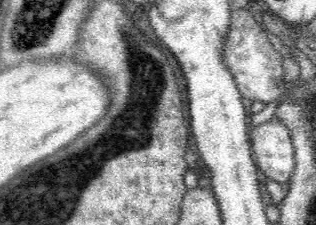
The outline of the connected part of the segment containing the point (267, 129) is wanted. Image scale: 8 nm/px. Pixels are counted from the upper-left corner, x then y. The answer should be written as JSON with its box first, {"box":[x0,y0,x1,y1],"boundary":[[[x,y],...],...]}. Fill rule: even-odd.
{"box":[249,116,296,187],"boundary":[[[275,116],[252,129],[249,136],[256,166],[285,187],[296,168],[296,149],[288,127]]]}

